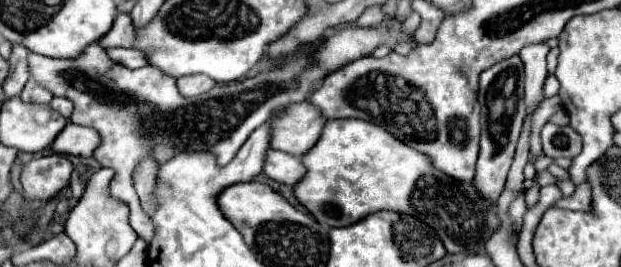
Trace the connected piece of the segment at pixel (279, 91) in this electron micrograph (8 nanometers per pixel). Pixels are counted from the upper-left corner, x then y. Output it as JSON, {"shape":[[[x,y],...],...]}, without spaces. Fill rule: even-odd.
{"shape":[[[395,21],[393,27],[345,27],[333,37],[329,37],[315,51],[315,67],[303,71],[305,59],[289,59],[279,67],[273,67],[265,73],[259,73],[243,83],[227,83],[217,85],[213,91],[185,99],[177,91],[177,79],[163,75],[157,67],[141,67],[127,69],[119,63],[113,63],[107,51],[93,43],[85,49],[79,59],[49,59],[43,55],[29,55],[29,73],[35,83],[51,91],[55,97],[67,97],[73,101],[75,109],[71,121],[75,125],[93,127],[101,135],[101,145],[95,151],[95,159],[101,167],[109,167],[115,171],[113,181],[109,185],[109,193],[115,199],[121,199],[129,205],[129,223],[131,227],[149,243],[153,237],[153,225],[147,217],[143,217],[143,209],[139,205],[139,197],[133,189],[133,169],[135,165],[151,155],[161,165],[171,159],[177,151],[211,151],[217,155],[219,165],[227,165],[241,145],[247,141],[253,129],[267,121],[273,109],[283,107],[287,103],[299,103],[307,99],[311,85],[339,67],[371,55],[371,51],[379,45],[395,47],[399,41],[407,41],[411,35],[401,31],[401,23]]]}

